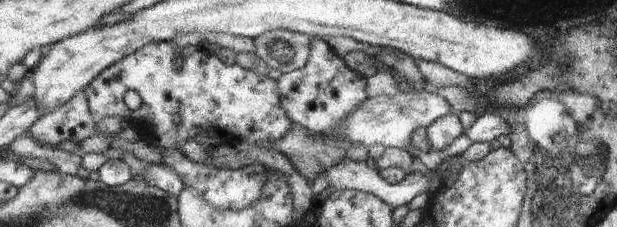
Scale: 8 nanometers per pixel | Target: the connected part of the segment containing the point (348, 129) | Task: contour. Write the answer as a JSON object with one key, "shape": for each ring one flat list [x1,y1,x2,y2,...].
{"shape":[[423,91,422,93,404,93,397,96,381,95,370,97,366,100,354,116,348,118,347,124,343,127,345,137,352,143,364,146,381,145,386,149,395,147,405,149,408,153,413,133,420,128,428,129,440,118,453,113,450,102,438,94]]}

